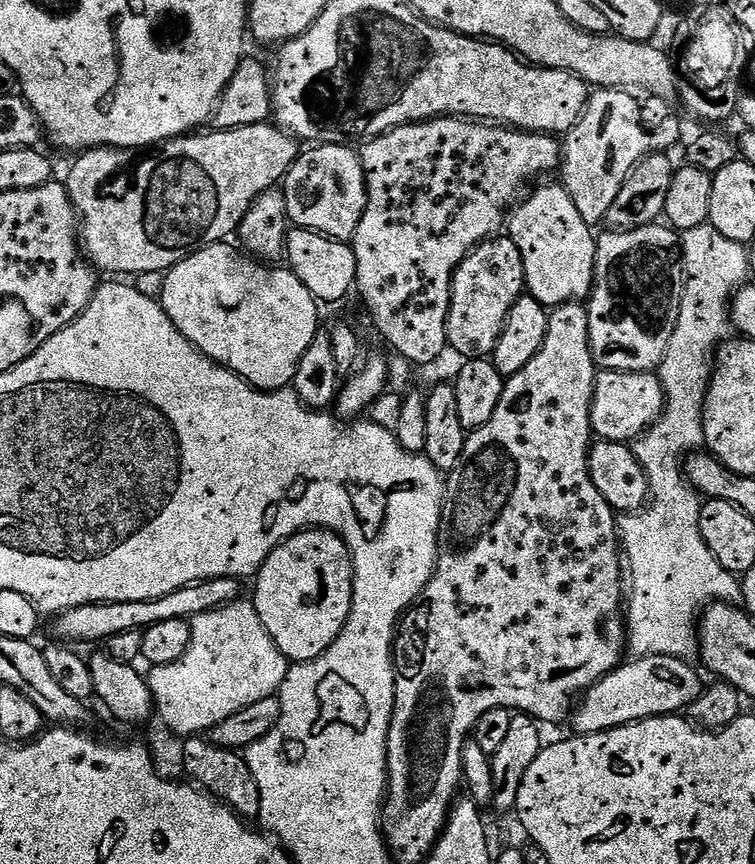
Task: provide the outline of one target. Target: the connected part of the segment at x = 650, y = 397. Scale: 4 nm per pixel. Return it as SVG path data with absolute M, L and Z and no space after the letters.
M597 371L590 406L592 431L597 437L628 444L644 435L664 413L664 388L656 372Z

